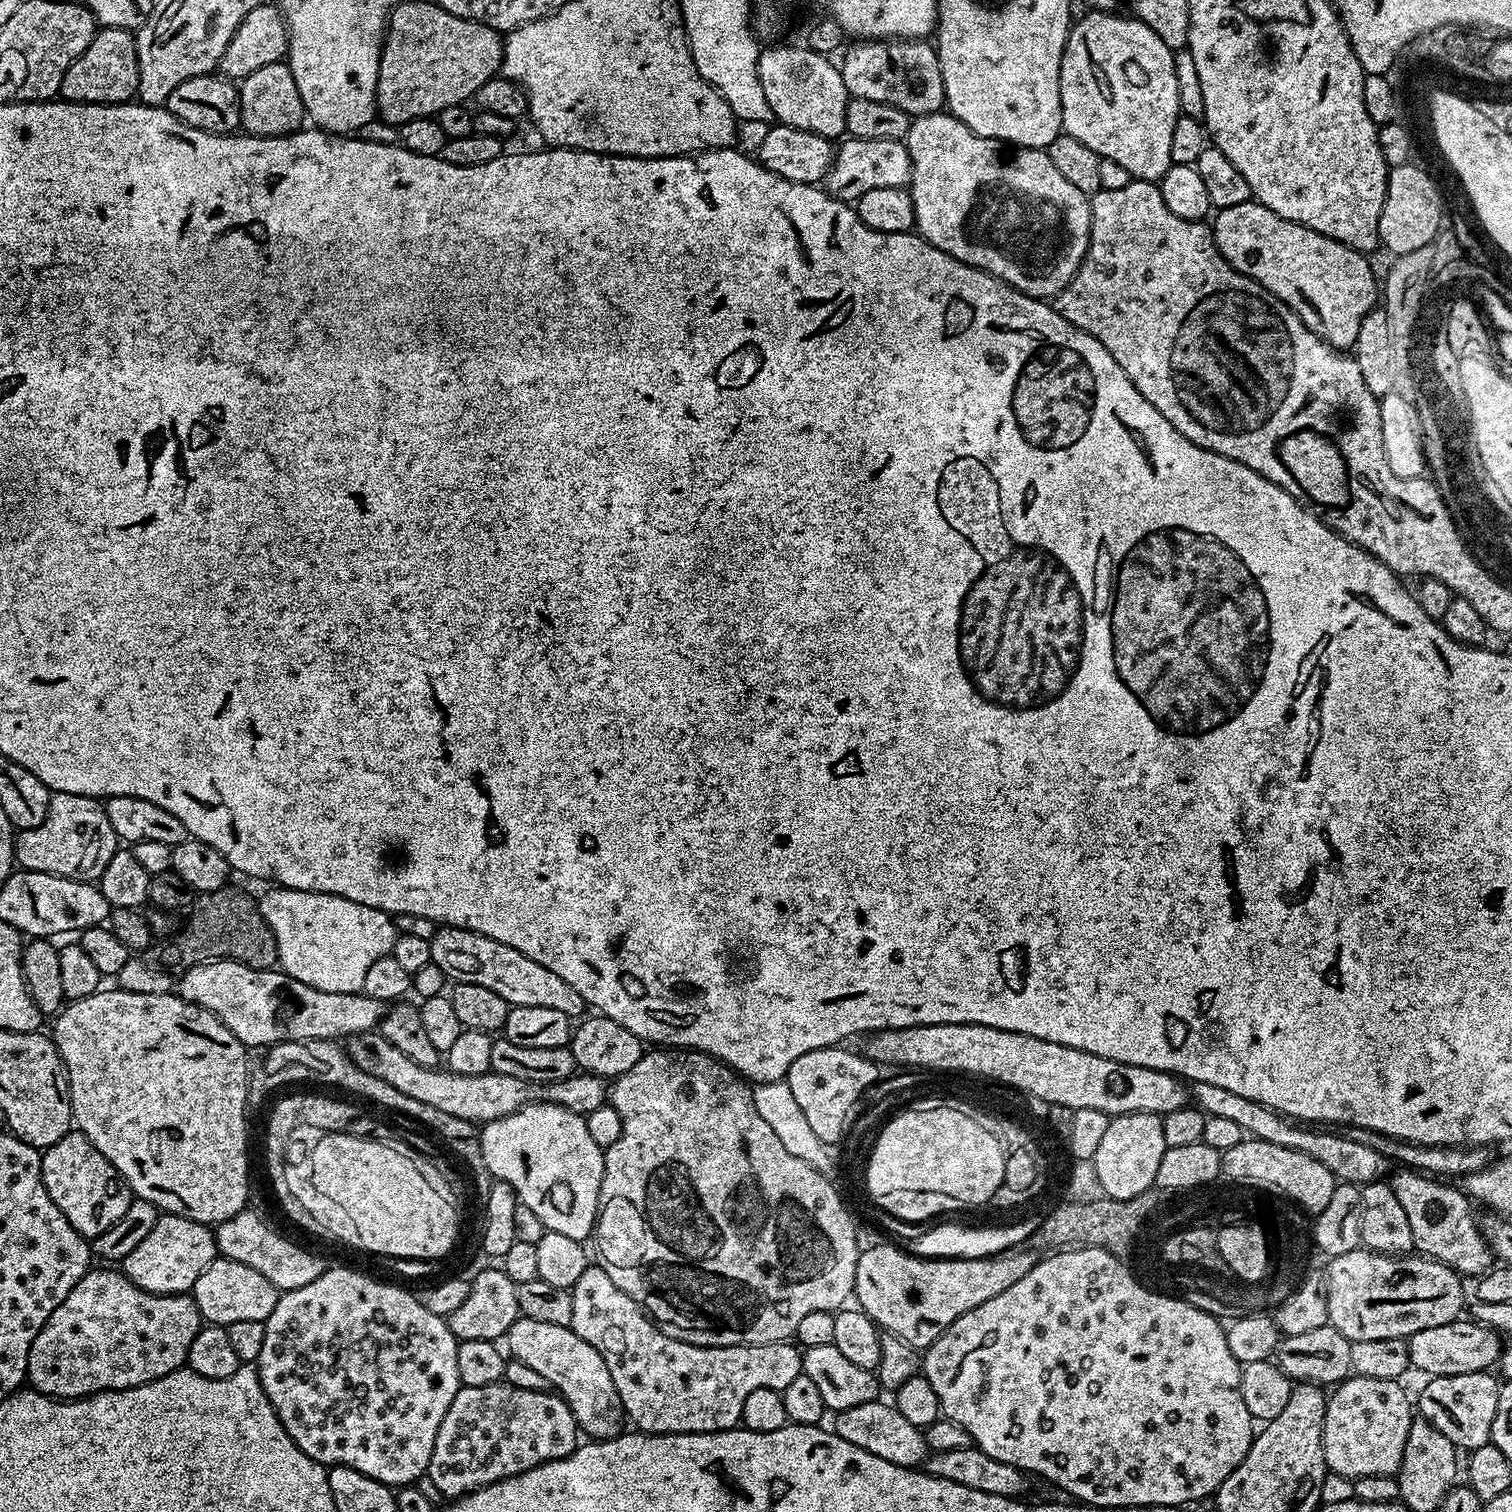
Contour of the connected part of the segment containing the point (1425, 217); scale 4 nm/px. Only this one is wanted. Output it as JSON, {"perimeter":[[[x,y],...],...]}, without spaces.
{"perimeter":[[[1412,162],[1403,164],[1388,174],[1388,189],[1380,215],[1380,242],[1396,256],[1410,254],[1433,243],[1440,228],[1440,192],[1435,182],[1414,165]]]}

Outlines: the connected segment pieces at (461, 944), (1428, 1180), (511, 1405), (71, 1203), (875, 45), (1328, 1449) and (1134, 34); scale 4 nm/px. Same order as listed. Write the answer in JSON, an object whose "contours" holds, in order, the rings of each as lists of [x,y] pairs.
{"contours":[[[[440,926],[431,940],[430,954],[431,963],[438,965],[449,981],[487,986],[494,990],[494,994],[506,998],[510,1006],[546,1006],[549,1010],[562,1010],[562,1014],[573,1018],[585,1015],[586,1005],[582,994],[578,994],[570,982],[558,978],[554,970],[546,970],[546,966],[534,962],[534,958],[526,958],[526,954],[514,950],[514,946],[506,946],[489,936],[465,928]]],[[[1415,1170],[1393,1171],[1390,1183],[1394,1190],[1394,1198],[1398,1198],[1402,1210],[1406,1210],[1412,1246],[1419,1255],[1437,1260],[1459,1272],[1464,1278],[1479,1278],[1493,1267],[1492,1249],[1484,1241],[1478,1220],[1472,1217],[1473,1205],[1469,1197],[1459,1187],[1451,1188],[1448,1185],[1451,1183]]],[[[501,1382],[490,1386],[460,1387],[458,1394],[454,1394],[454,1402],[450,1402],[450,1410],[446,1410],[446,1418],[442,1418],[442,1426],[438,1426],[438,1438],[434,1442],[434,1454],[430,1454],[426,1480],[429,1480],[442,1495],[447,1498],[459,1498],[468,1496],[474,1490],[482,1490],[502,1478],[514,1478],[514,1474],[522,1474],[526,1470],[534,1470],[534,1466],[542,1466],[546,1462],[554,1462],[572,1455],[572,1451],[578,1447],[578,1429],[576,1419],[570,1410],[570,1406],[555,1391],[539,1392],[538,1390],[522,1390],[518,1386]]],[[[79,1130],[67,1132],[62,1138],[58,1138],[58,1142],[54,1142],[54,1146],[43,1149],[40,1157],[40,1173],[42,1182],[50,1198],[58,1206],[58,1210],[62,1210],[62,1214],[74,1226],[74,1230],[78,1230],[85,1238],[94,1238],[110,1230],[110,1226],[114,1226],[114,1222],[118,1222],[118,1218],[126,1214],[134,1199],[134,1193],[120,1176],[120,1171]]],[[[927,39],[923,40],[856,40],[844,52],[844,61],[838,67],[842,82],[846,82],[849,97],[870,98],[873,102],[886,102],[898,106],[906,115],[913,118],[934,114],[945,107],[942,70],[938,66],[936,49]]],[[[1355,1374],[1331,1389],[1324,1419],[1324,1457],[1329,1473],[1355,1478],[1357,1476],[1395,1476],[1400,1470],[1402,1450],[1406,1450],[1406,1434],[1414,1419],[1414,1404],[1404,1393],[1400,1380],[1366,1378]]],[[[1095,10],[1084,15],[1088,16],[1082,17],[1081,20],[1079,17],[1069,28],[1068,41],[1062,54],[1060,97],[1062,98],[1063,131],[1069,136],[1078,138],[1078,142],[1082,142],[1085,146],[1090,146],[1090,150],[1094,150],[1101,158],[1112,159],[1127,170],[1132,178],[1158,182],[1166,174],[1166,170],[1173,165],[1170,158],[1170,141],[1174,135],[1174,122],[1182,114],[1178,102],[1178,78],[1176,77],[1176,58],[1173,49],[1168,48],[1166,42],[1162,42],[1162,38],[1158,38],[1158,34],[1154,34],[1154,30],[1150,30],[1150,26],[1146,26],[1138,19],[1129,18],[1127,20],[1126,17],[1116,16],[1117,14],[1112,12]]]]}

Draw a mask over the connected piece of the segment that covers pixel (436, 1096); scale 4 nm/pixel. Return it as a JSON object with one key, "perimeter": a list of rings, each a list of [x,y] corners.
{"perimeter":[[[376,1030],[347,1037],[346,1051],[348,1057],[357,1066],[366,1070],[366,1074],[374,1074],[374,1078],[382,1078],[382,1082],[390,1082],[390,1086],[402,1090],[406,1098],[426,1102],[426,1106],[435,1106],[437,1110],[443,1110],[454,1118],[469,1120],[477,1126],[486,1125],[498,1118],[506,1118],[517,1112],[519,1108],[537,1102],[560,1104],[572,1112],[581,1114],[598,1110],[598,1106],[606,1103],[606,1084],[599,1076],[577,1074],[562,1082],[535,1084],[522,1078],[510,1078],[510,1074],[498,1074],[493,1071],[473,1076],[454,1074],[439,1067],[418,1066],[414,1058],[406,1058],[406,1054],[398,1050],[398,1046],[386,1042],[386,1038],[382,1038]]]}

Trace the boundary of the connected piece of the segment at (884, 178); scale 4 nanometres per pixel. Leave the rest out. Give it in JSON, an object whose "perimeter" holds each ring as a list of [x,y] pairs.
{"perimeter":[[[848,138],[843,141],[844,145],[835,149],[832,157],[830,170],[824,176],[822,187],[836,200],[855,202],[866,194],[866,190],[879,190],[885,186],[903,188],[912,179],[912,163],[908,153],[908,145],[902,140],[891,140],[890,138]]]}

